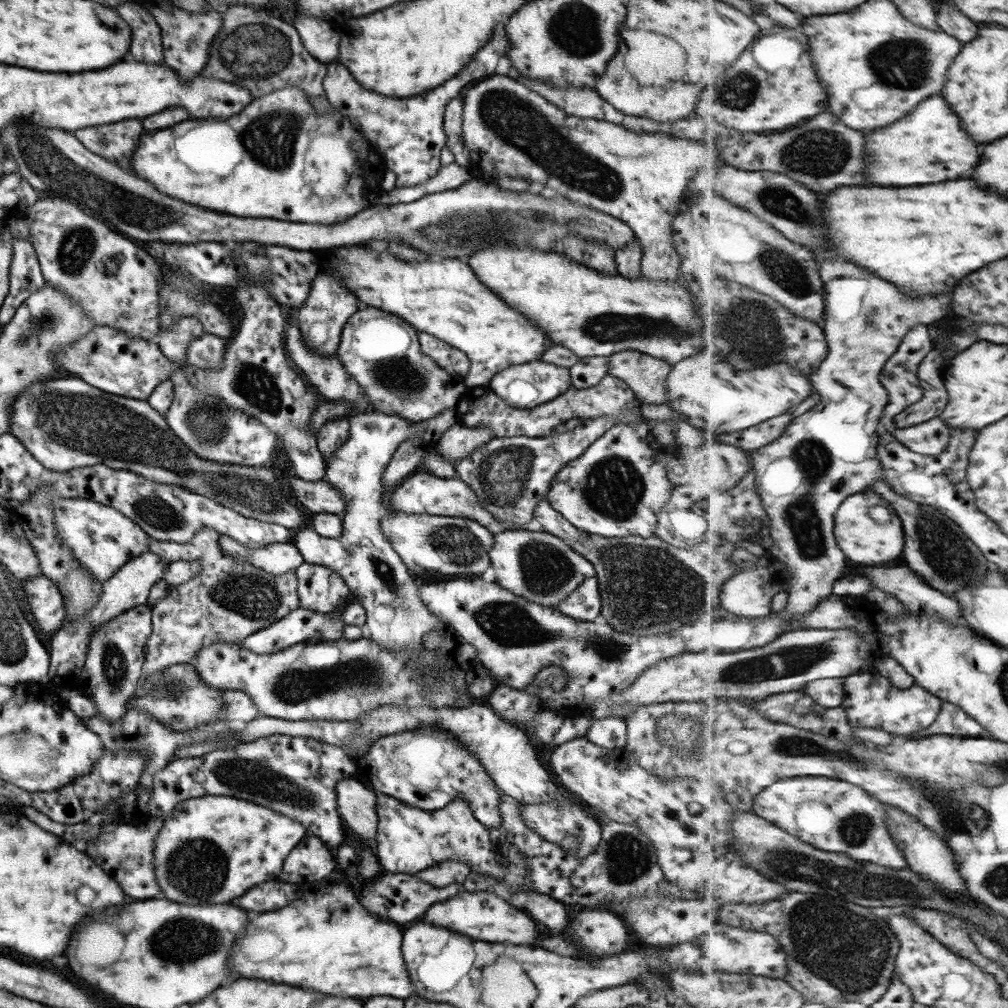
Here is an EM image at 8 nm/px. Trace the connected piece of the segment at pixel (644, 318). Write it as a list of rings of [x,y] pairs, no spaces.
[[[495,244],[497,248],[482,248],[471,254],[467,265],[479,282],[485,282],[493,294],[509,307],[523,312],[539,330],[547,334],[553,345],[571,350],[579,359],[607,357],[622,351],[634,351],[667,362],[670,366],[701,350],[701,320],[695,308],[694,288],[685,289],[681,280],[649,280],[638,274],[633,280],[621,276],[601,276],[585,266],[575,264],[562,251],[537,250],[532,246]]]

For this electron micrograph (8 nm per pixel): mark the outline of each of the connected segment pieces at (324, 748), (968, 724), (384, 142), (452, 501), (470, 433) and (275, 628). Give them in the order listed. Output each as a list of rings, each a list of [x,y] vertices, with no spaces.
[[[270,734],[199,757],[174,759],[151,780],[150,818],[168,816],[178,803],[201,796],[224,795],[281,812],[304,826],[329,850],[344,840],[345,824],[336,809],[335,785],[343,776],[360,774],[356,759],[339,746],[313,738]]]
[[[944,701],[943,709],[940,710],[936,721],[929,727],[929,730],[921,732],[919,736],[909,736],[909,738],[921,738],[929,734],[951,734],[958,737],[981,737],[987,734],[986,728],[981,726],[977,719],[967,714],[965,710],[956,704]]]
[[[491,36],[489,44],[485,44],[479,52],[473,54],[463,70],[420,96],[395,98],[367,91],[343,65],[334,61],[327,64],[322,88],[332,108],[342,114],[343,118],[347,118],[365,140],[375,144],[373,148],[383,156],[385,166],[393,172],[391,176],[395,176],[395,180],[391,178],[391,184],[387,186],[411,187],[433,178],[440,167],[439,150],[445,142],[442,129],[445,105],[452,98],[457,98],[467,84],[495,74],[497,60],[506,53],[508,46],[507,38]]]
[[[416,471],[411,477],[402,479],[401,484],[396,486],[390,494],[389,504],[391,504],[391,510],[404,512],[405,514],[470,518],[471,521],[478,522],[479,525],[485,526],[493,533],[499,533],[506,529],[500,520],[494,520],[489,511],[477,502],[475,493],[457,476],[444,479],[431,473]]]
[[[456,422],[432,446],[444,460],[453,464],[493,438],[491,430],[467,428]]]
[[[297,607],[277,622],[249,634],[241,643],[247,650],[251,650],[255,654],[271,654],[306,639],[335,641],[341,638],[344,627],[344,622],[339,618],[328,618],[326,613],[312,613],[308,608]]]

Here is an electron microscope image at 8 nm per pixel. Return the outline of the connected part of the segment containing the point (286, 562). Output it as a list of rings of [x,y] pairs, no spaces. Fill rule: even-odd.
[[[221,535],[218,538],[219,548],[238,560],[246,560],[251,566],[273,575],[295,571],[303,564],[303,557],[291,542],[269,543],[257,548],[247,548],[231,537]]]

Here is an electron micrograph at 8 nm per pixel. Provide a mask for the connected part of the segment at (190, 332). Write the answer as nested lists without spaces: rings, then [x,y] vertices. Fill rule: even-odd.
[[[183,317],[169,329],[159,330],[155,343],[160,352],[169,360],[185,360],[187,345],[202,334],[197,318]]]

